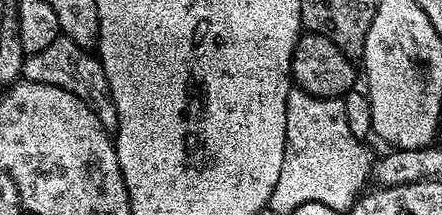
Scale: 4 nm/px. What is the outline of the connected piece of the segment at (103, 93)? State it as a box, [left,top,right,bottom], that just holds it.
[23,36,118,130]

